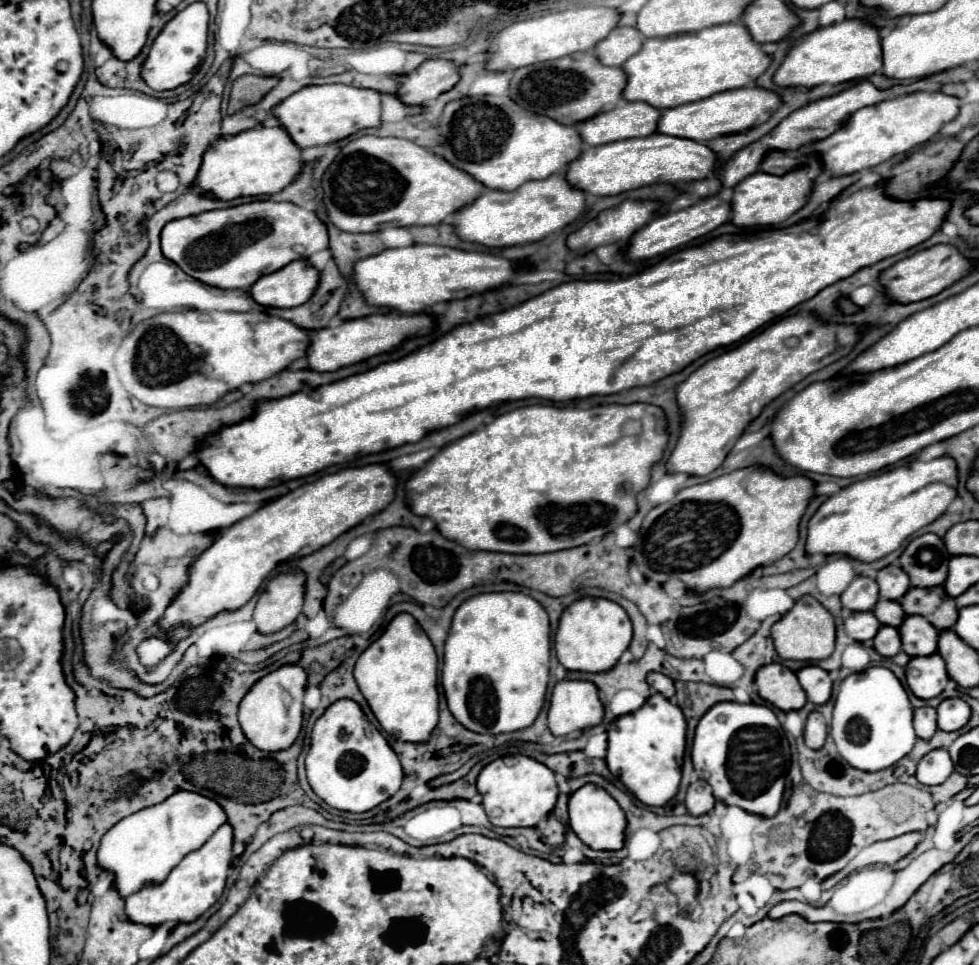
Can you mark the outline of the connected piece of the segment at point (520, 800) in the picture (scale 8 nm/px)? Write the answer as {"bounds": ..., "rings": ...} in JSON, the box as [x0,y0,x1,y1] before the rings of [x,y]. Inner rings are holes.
{"bounds":[476,754,558,826],"rings":[[[522,754],[504,756],[504,758],[498,758],[498,760],[490,762],[488,766],[484,766],[482,772],[478,774],[476,786],[478,786],[478,792],[482,794],[482,806],[486,810],[486,816],[494,826],[536,826],[540,822],[540,818],[554,808],[556,798],[558,798],[558,786],[556,786],[554,772],[548,766],[544,766],[542,762],[538,762],[530,756],[522,756]]]}

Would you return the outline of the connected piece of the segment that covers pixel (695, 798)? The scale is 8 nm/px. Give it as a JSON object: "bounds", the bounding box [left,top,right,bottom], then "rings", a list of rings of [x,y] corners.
{"bounds":[686,780,716,816],"rings":[[[696,780],[688,786],[688,794],[686,794],[686,808],[692,816],[700,816],[706,814],[714,808],[716,798],[712,794],[710,784],[706,784],[704,780]]]}

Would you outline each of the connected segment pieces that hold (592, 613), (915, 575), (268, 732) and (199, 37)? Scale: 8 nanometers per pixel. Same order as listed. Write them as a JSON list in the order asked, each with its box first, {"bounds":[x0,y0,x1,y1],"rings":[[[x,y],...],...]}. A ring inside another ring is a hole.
[{"bounds":[554,596,632,672],"rings":[[[584,596],[572,602],[560,616],[560,624],[554,636],[556,656],[566,670],[584,670],[584,672],[604,672],[612,668],[622,652],[632,640],[632,624],[622,606],[606,598]]]},{"bounds":[900,534,950,586],"rings":[[[922,534],[906,546],[900,556],[902,570],[910,576],[912,586],[942,586],[948,574],[950,554],[936,534]]]},{"bounds":[238,664,306,752],"rings":[[[284,664],[262,676],[242,698],[238,720],[246,738],[260,750],[278,752],[292,746],[302,728],[302,694],[306,688],[306,672],[298,664]]]},{"bounds":[142,2,208,90],"rings":[[[194,2],[180,10],[162,32],[156,36],[156,40],[150,46],[148,58],[142,64],[142,80],[152,90],[172,90],[192,78],[192,72],[196,66],[204,60],[208,46],[208,8],[202,2]]]}]

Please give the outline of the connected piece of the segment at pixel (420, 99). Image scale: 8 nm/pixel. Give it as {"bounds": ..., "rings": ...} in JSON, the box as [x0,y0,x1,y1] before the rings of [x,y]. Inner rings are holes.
{"bounds":[398,60,460,106],"rings":[[[426,60],[418,70],[402,76],[398,98],[408,106],[422,106],[428,100],[450,92],[460,82],[460,66],[450,60]]]}

